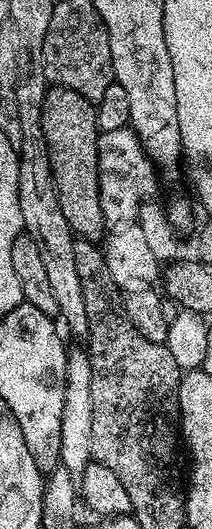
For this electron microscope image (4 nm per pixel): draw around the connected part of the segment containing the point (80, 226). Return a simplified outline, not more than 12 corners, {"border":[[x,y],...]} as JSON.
{"border":[[49,86],[42,133],[73,236],[106,235],[93,100]]}

